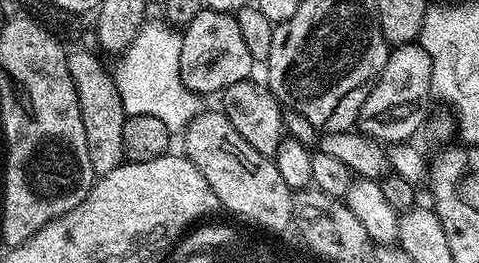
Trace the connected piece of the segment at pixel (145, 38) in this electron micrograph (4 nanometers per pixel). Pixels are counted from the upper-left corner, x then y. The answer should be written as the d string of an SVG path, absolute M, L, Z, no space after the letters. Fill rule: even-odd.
M146 21L138 38L126 49L120 57L121 62L115 68L113 77L124 104L127 116L141 116L144 118L155 117L165 123L167 129L173 134L182 133L187 125L205 109L204 97L200 93L192 92L183 84L183 76L180 74L182 35L164 21Z

